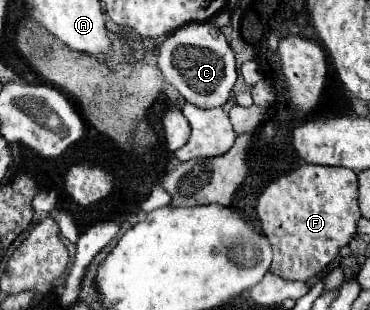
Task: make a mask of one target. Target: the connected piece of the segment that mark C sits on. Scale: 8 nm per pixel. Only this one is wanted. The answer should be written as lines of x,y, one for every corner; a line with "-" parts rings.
212,21
188,23
178,31
170,33
160,45
158,67
166,81
174,85
180,95
196,107
220,107
228,101
232,87
236,83
236,63
234,53
218,27

